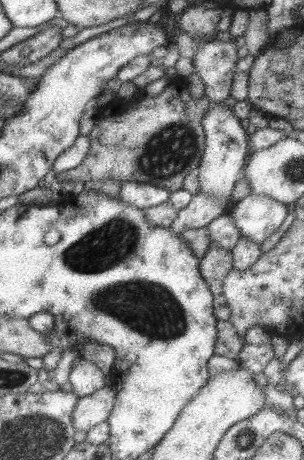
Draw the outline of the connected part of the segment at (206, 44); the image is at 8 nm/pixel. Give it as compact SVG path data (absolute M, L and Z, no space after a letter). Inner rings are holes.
M211 37L200 41L200 43L200 49L193 57L194 71L201 78L205 97L211 103L222 102L230 96L232 76L234 76L238 60L236 46L232 41L221 42Z

